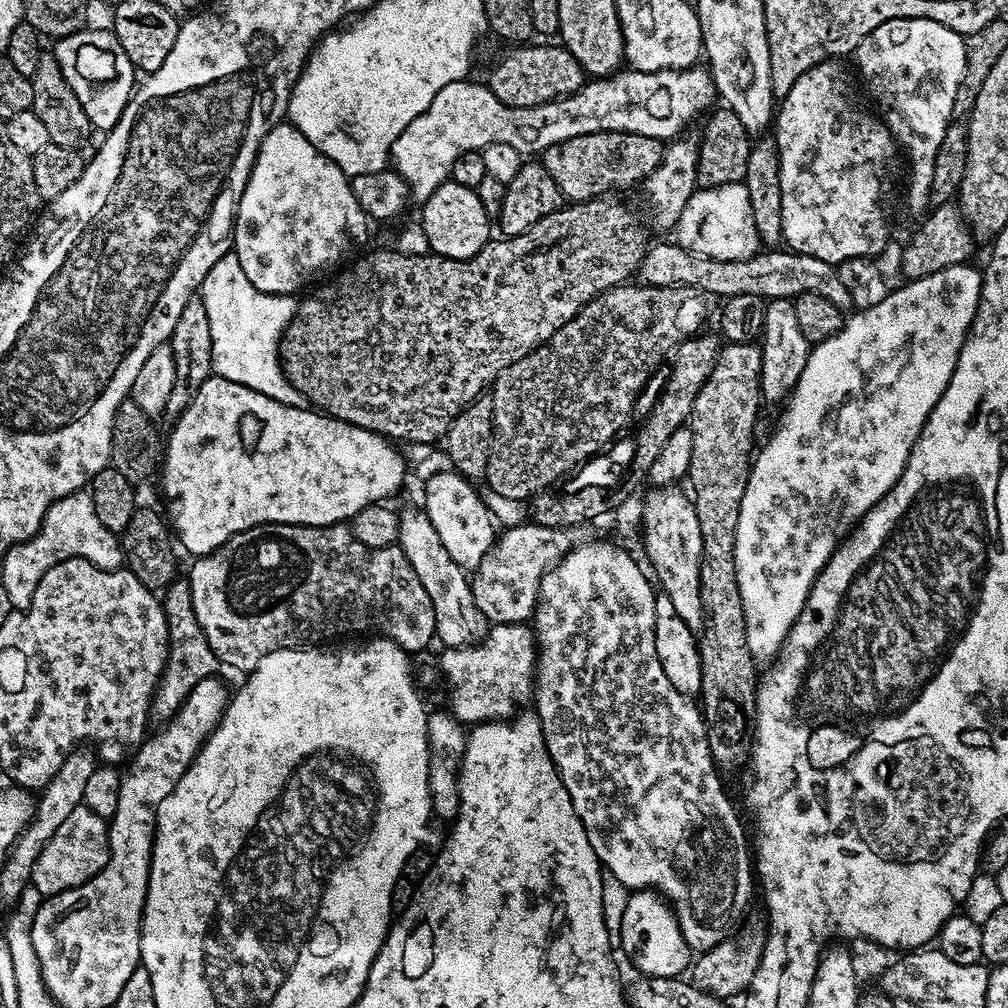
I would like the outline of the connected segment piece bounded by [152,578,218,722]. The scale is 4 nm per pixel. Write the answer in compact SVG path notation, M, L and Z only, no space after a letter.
M174 579L163 590L162 603L168 623L168 662L164 667L164 673L160 675L156 693L152 695L152 716L160 719L160 722L167 722L175 717L184 705L184 700L200 682L208 676L217 675L218 661L214 650L210 650L210 642L206 642L206 634L202 634L202 626L198 626L196 621L187 579Z

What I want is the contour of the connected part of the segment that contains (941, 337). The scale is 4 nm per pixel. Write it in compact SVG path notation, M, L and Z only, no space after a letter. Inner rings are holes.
M965 262L946 266L946 270L926 274L926 278L904 282L901 288L894 289L889 296L882 297L877 304L872 304L869 308L862 309L861 312L853 311L851 313L853 316L849 315L845 319L842 330L838 330L838 334L826 338L809 351L806 370L802 370L802 378L798 378L798 382L792 388L791 396L783 405L784 413L781 414L780 421L777 422L776 429L772 432L772 437L765 442L764 449L757 456L755 453L754 459L751 461L746 490L742 494L742 502L738 510L734 566L738 578L738 594L746 616L746 642L750 642L753 657L779 657L780 647L790 634L798 614L802 614L802 606L814 586L816 576L834 554L837 544L898 482L898 478L910 458L910 450L914 446L914 442L919 438L920 431L924 429L924 424L928 421L928 416L934 410L938 398L942 398L942 394L954 374L964 339L968 337L968 331L972 328L976 311L980 305L980 291L984 278L979 267L971 268L970 265L971 263Z

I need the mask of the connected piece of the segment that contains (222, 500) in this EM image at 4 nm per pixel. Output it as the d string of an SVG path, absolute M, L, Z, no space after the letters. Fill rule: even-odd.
M211 375L206 382L202 382L202 390L186 406L184 413L171 425L172 433L167 433L166 447L162 452L162 473L164 472L164 500L168 503L167 519L170 521L171 531L178 541L179 547L192 552L193 557L205 556L222 546L234 534L250 530L259 524L305 524L321 528L327 524L343 524L351 521L358 510L371 504L387 501L404 484L404 460L395 443L389 442L377 432L359 428L336 420L333 416L325 416L319 410L311 407L295 408L282 402L274 402L274 398L266 398L266 394L250 390L238 382L230 382L218 375Z

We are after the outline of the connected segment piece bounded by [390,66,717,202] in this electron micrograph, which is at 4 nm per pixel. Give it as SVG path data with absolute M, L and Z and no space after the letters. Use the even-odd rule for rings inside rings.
M704 66L667 68L662 72L624 71L617 71L607 78L589 79L576 93L533 108L504 105L491 92L487 83L475 84L472 78L450 82L450 86L442 86L442 90L434 94L434 102L430 102L426 111L418 114L418 118L414 118L414 122L410 122L410 126L398 134L390 153L391 167L408 184L411 199L423 202L430 198L430 194L434 194L436 187L451 177L454 162L458 162L462 154L479 152L494 142L506 142L506 146L514 146L514 150L522 154L543 154L550 146L566 142L566 138L578 138L582 134L595 132L629 132L661 142L672 142L687 129L684 127L699 112L707 113L713 107L712 100L717 99L712 73Z

